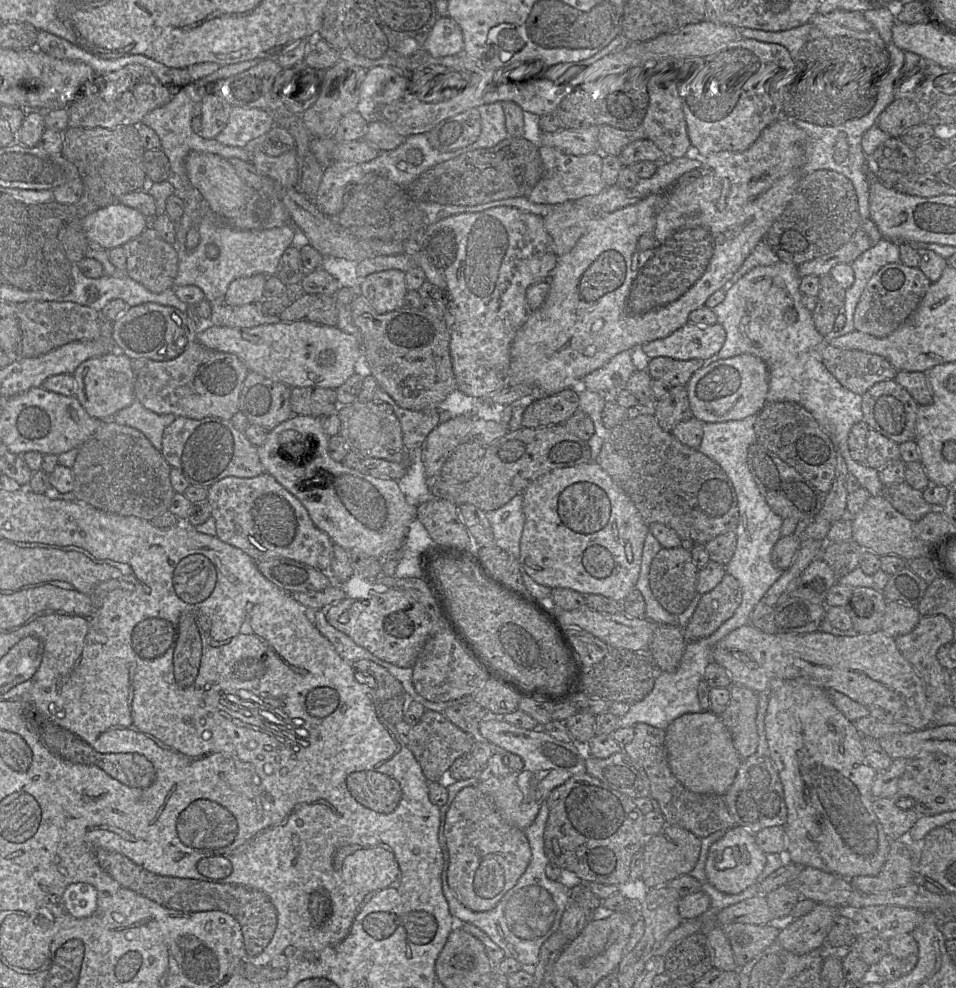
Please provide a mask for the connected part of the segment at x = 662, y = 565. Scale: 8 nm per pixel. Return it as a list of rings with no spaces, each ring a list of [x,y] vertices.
[[[682,547],[661,548],[653,558],[649,571],[649,586],[654,598],[671,614],[681,614],[697,594],[698,569],[691,553]]]

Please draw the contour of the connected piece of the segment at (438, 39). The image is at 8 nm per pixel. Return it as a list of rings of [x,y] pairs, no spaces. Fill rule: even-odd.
[[[440,17],[424,43],[427,60],[462,57],[464,43],[460,26],[450,17]]]

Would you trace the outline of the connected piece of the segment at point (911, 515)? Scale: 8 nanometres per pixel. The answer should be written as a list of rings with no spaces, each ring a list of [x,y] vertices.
[[[906,481],[884,485],[881,495],[913,523],[921,520],[933,509],[924,499],[922,491],[912,488]]]

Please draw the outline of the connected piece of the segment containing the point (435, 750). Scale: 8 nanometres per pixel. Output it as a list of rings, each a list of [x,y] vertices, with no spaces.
[[[425,710],[420,721],[411,726],[407,735],[407,747],[418,761],[428,781],[445,780],[453,762],[460,756],[470,753],[473,738],[449,721],[442,712]]]

